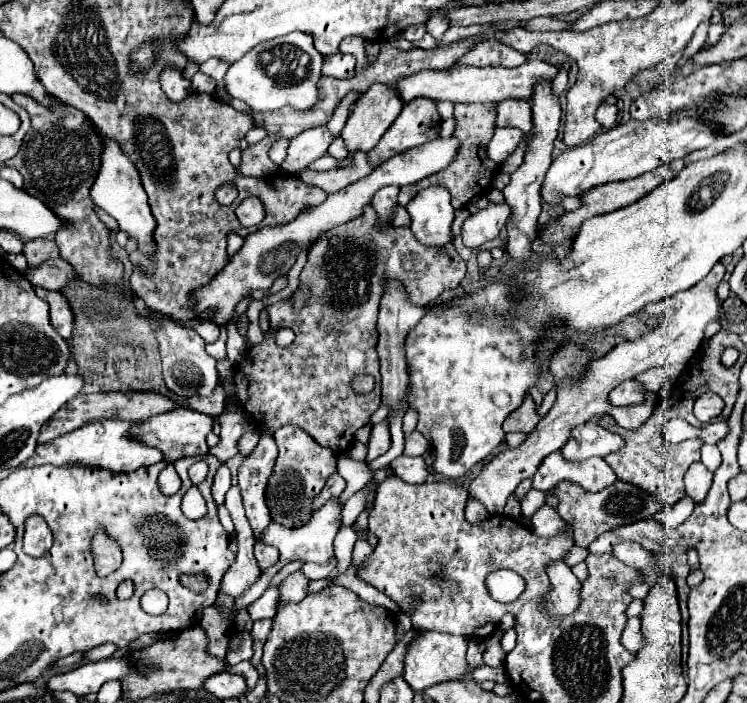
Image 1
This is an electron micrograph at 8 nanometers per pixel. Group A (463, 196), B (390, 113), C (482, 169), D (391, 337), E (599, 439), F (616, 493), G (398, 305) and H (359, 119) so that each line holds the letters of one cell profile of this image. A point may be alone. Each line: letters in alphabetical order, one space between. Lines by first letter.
A C
B H
D G
E
F

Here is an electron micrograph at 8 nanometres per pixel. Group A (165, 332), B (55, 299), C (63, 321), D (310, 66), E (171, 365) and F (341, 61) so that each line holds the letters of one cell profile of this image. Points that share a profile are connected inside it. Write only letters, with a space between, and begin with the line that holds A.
A E
B C
D
F

